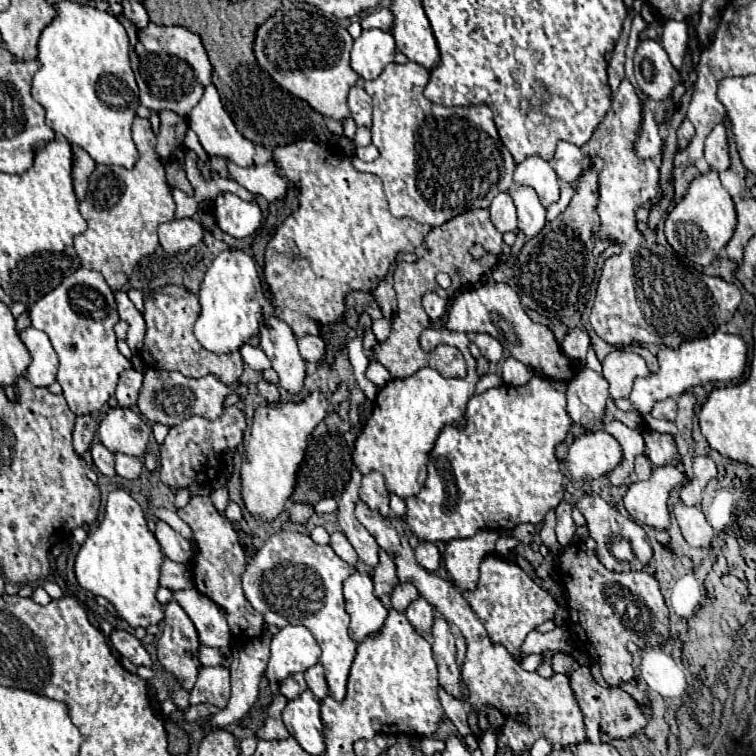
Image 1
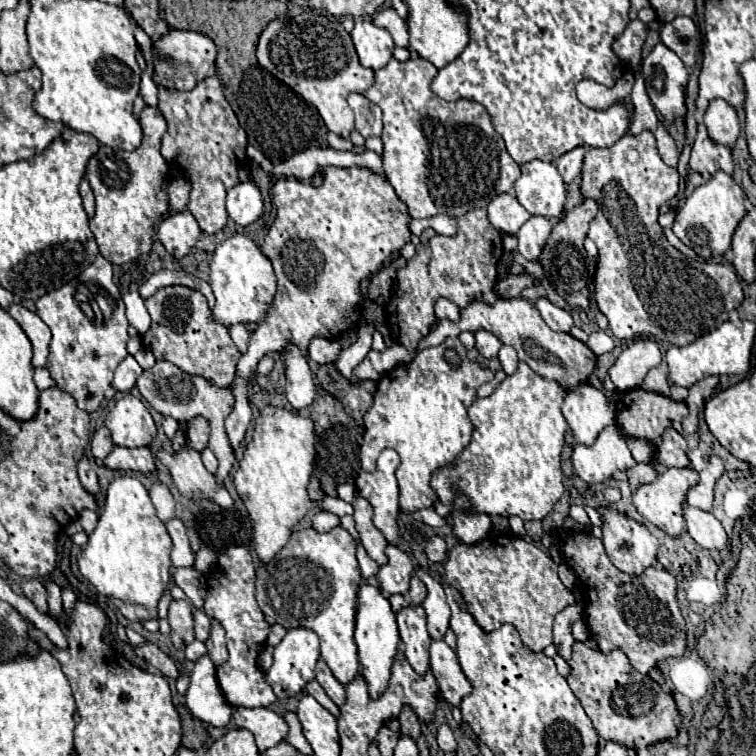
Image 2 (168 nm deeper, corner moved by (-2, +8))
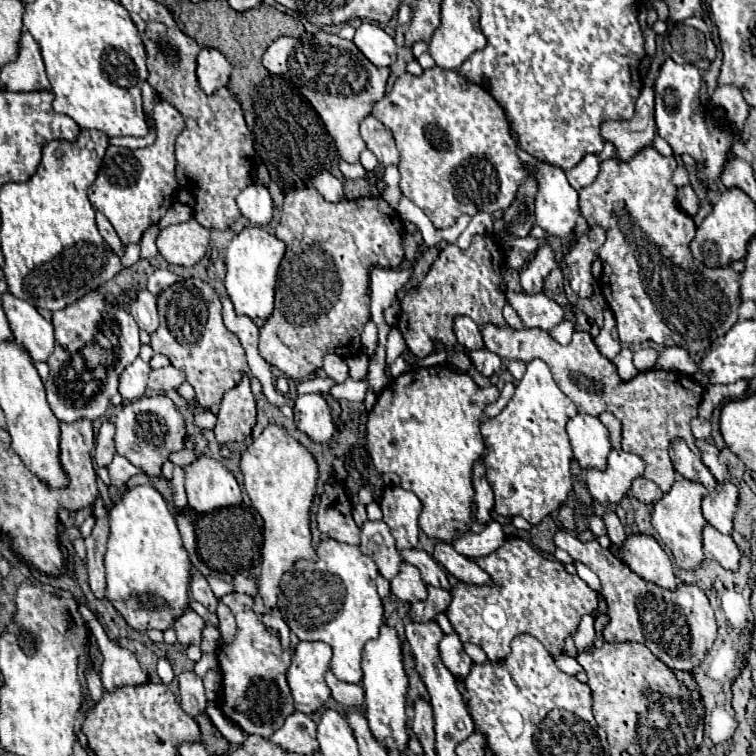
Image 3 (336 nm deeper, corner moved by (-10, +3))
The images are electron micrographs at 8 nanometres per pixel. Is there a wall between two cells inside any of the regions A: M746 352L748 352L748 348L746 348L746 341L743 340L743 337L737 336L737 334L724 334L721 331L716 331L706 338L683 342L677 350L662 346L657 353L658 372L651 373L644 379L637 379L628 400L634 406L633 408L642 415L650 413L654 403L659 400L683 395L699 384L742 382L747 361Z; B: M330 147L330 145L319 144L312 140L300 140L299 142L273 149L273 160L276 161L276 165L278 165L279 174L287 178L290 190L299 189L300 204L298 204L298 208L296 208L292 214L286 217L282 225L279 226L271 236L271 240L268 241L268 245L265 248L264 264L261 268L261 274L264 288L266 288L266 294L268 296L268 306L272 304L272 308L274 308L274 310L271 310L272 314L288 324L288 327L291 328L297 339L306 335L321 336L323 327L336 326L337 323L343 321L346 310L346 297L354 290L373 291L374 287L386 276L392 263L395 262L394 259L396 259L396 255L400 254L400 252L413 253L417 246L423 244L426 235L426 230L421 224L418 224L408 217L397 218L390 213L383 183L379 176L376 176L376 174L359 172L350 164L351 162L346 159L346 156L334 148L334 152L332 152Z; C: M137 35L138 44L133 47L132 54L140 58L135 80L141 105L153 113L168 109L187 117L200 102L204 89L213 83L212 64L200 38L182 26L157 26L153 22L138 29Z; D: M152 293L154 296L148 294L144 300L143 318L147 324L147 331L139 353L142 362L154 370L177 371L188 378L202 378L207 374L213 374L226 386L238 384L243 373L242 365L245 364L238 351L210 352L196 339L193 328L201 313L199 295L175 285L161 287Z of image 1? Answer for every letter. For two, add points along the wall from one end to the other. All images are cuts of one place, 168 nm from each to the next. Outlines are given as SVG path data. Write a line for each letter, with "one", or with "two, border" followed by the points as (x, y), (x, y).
A: one
B: one
C: one
D: one

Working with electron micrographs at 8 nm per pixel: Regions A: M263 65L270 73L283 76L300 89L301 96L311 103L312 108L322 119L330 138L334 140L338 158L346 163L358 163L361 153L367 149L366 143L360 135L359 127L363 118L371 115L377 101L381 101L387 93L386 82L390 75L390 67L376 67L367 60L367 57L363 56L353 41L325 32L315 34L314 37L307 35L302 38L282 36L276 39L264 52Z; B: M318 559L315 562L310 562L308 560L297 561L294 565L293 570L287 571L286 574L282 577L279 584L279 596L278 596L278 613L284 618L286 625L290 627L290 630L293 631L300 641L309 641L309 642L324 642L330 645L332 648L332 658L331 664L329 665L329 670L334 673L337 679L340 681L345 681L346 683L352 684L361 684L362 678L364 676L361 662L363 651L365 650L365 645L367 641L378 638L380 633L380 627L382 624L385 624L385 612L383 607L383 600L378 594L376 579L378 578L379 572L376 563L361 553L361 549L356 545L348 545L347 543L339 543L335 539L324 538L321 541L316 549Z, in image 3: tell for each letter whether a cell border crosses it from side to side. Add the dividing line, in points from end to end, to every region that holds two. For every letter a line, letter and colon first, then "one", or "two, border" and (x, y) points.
A: one
B: one

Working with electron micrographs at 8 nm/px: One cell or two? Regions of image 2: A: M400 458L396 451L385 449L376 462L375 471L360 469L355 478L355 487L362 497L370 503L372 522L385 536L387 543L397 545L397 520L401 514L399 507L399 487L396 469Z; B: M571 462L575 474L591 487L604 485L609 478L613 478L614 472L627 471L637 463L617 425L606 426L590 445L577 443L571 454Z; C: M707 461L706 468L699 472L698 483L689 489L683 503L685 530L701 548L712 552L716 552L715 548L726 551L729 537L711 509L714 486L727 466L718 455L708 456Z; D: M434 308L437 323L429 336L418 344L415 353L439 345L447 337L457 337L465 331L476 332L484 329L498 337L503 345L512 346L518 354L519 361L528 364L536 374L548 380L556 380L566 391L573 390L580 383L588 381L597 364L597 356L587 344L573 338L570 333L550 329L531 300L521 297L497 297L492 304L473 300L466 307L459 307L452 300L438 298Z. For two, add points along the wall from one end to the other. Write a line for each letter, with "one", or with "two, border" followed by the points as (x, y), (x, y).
A: one
B: one
C: two, border (685, 503), (698, 507), (710, 512)
D: two, border (461, 307), (458, 318), (455, 321), (446, 318), (437, 321)

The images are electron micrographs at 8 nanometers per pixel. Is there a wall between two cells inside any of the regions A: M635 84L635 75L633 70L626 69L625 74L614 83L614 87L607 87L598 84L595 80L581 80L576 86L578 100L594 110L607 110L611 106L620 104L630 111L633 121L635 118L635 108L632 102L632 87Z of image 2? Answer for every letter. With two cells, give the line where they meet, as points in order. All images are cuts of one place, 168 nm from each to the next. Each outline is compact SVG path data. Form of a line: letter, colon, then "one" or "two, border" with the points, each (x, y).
A: one

